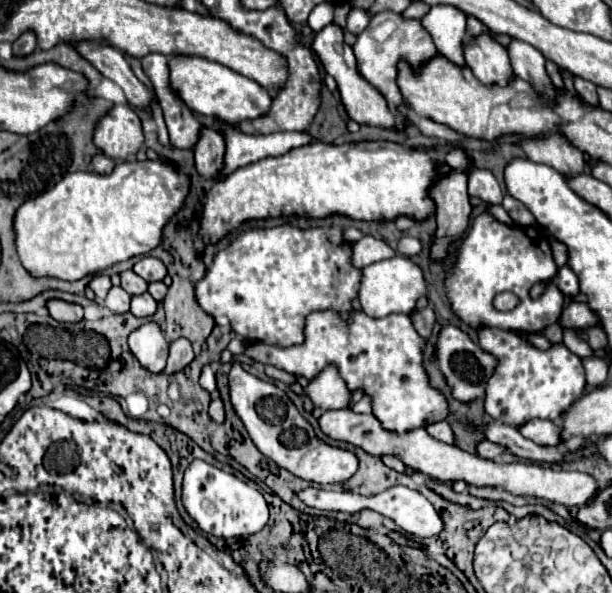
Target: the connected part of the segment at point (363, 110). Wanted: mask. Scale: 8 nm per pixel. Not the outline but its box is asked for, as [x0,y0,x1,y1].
[311,23,413,131]

